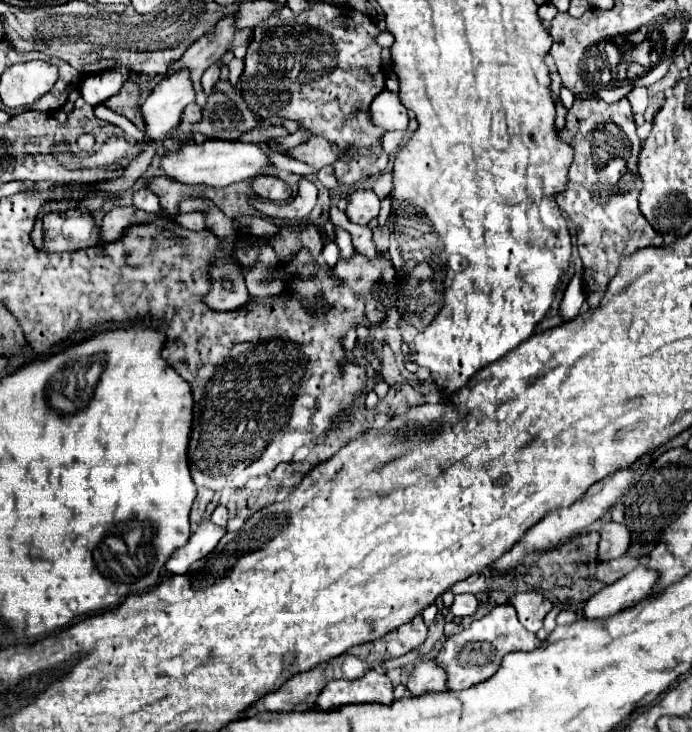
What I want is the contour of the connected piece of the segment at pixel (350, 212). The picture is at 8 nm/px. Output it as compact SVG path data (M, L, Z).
M360 189L360 191L356 191L350 197L346 215L348 215L348 219L352 223L368 225L372 219L378 217L378 211L380 211L380 199L378 199L378 195L374 191L370 191L370 189Z

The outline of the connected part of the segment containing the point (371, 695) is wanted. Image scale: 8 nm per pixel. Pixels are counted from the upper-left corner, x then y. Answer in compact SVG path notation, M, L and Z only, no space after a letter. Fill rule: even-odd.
M368 671L362 679L356 681L330 681L318 695L316 709L332 711L352 703L390 705L392 701L392 681L388 679L388 675Z

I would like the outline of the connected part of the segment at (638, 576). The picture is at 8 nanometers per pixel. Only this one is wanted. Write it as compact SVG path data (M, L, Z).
M640 563L634 571L624 575L620 581L614 581L612 585L598 591L584 605L584 617L602 619L602 617L610 617L626 607L632 607L654 591L656 581L658 581L658 573Z

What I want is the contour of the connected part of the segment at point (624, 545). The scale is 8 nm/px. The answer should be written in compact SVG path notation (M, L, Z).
M608 521L600 529L598 543L598 559L614 559L622 557L630 547L630 533L624 525Z

